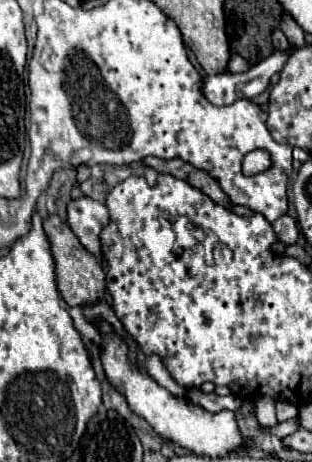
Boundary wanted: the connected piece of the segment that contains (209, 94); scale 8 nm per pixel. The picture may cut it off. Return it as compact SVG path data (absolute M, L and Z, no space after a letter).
M289 47L287 51L273 51L267 59L259 61L253 65L247 73L221 73L221 75L209 75L203 77L201 81L201 93L205 99L213 105L231 105L237 99L253 99L261 95L267 85L271 75L279 73L295 47Z

